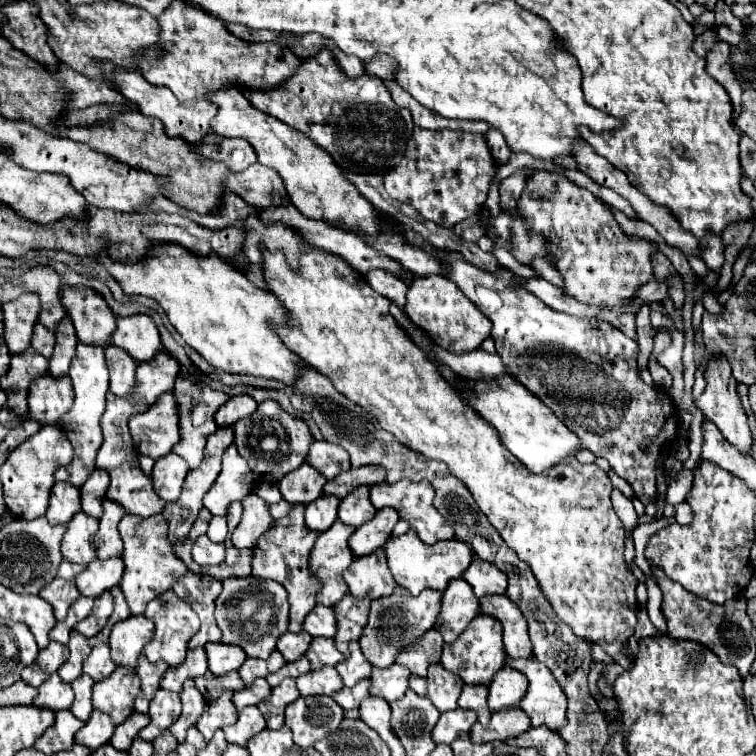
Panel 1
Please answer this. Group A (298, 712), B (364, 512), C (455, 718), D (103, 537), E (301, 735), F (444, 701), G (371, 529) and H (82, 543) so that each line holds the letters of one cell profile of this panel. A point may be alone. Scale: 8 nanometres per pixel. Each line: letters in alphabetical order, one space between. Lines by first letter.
A E
B
C
D
F
G
H

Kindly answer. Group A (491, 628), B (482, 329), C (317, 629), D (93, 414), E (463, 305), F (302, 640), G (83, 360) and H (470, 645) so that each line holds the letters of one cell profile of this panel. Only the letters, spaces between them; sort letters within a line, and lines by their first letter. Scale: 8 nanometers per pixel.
A H
B E
C
D G
F

